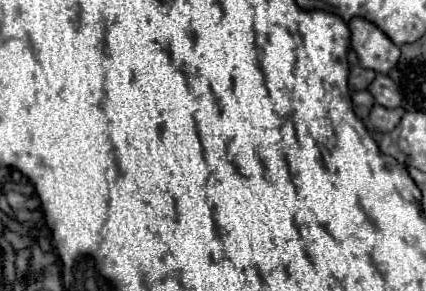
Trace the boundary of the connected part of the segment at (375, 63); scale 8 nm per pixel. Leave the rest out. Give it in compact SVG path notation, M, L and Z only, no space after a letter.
M354 17L348 21L352 31L352 47L364 69L376 73L388 73L400 57L400 49L370 21Z

